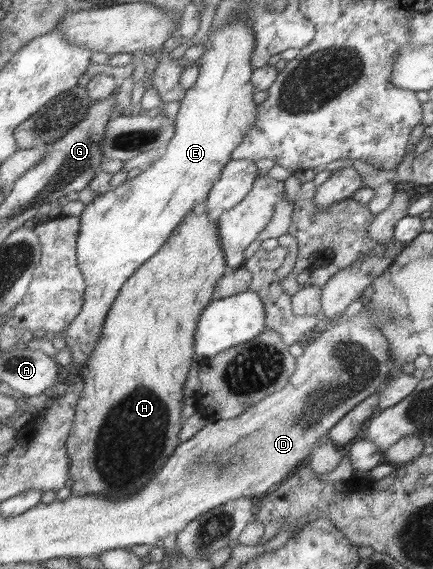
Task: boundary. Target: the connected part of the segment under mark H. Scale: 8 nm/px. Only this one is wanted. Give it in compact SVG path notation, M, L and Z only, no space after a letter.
M191 210L181 219L181 223L175 226L171 235L163 243L163 246L139 268L136 268L133 274L120 287L103 320L101 334L99 334L99 338L97 338L97 342L95 342L95 346L93 346L93 350L91 350L91 354L89 354L89 358L85 362L84 373L82 373L83 388L76 402L72 426L68 430L65 446L70 462L68 479L64 485L69 486L71 495L84 496L85 494L95 494L96 496L105 496L108 500L120 500L129 494L138 492L163 467L166 459L174 452L178 441L177 434L181 429L181 407L183 407L184 401L183 384L189 366L195 360L193 359L193 335L195 335L195 327L197 327L197 317L199 317L203 307L212 299L214 284L221 278L225 269L225 255L223 255L219 239L215 217L207 213L207 211L197 214L197 212Z

